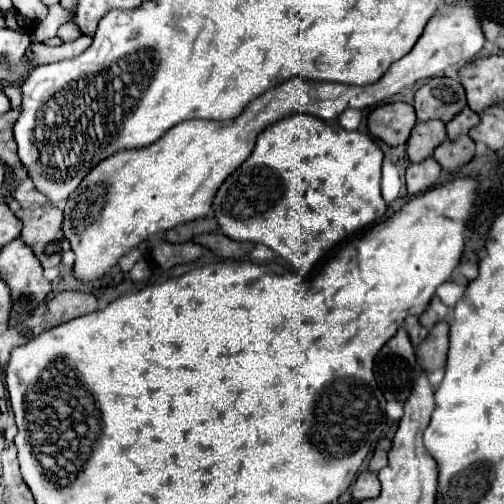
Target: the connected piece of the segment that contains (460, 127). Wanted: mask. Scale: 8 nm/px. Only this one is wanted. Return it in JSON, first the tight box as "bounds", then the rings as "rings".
{"bounds":[446,107,480,141],"rings":[[[466,107],[460,115],[456,115],[456,119],[452,119],[452,123],[446,125],[448,139],[450,139],[450,141],[458,139],[460,135],[468,133],[468,131],[470,131],[472,127],[476,127],[478,123],[480,123],[480,117],[478,117],[474,111],[470,111],[470,107]]]}

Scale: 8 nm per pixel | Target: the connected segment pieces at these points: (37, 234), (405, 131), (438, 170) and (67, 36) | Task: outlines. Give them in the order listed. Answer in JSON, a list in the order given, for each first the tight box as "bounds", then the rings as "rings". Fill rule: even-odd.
[{"bounds":[16,205,70,267],"rings":[[[42,205],[32,211],[16,211],[24,223],[22,241],[34,251],[42,267],[58,265],[62,253],[70,249],[70,243],[62,235],[62,211]]]},{"bounds":[368,103,416,147],"rings":[[[388,103],[368,115],[370,133],[390,147],[406,145],[414,125],[416,113],[414,107],[408,103]]]},{"bounds":[406,159,442,195],"rings":[[[426,159],[424,163],[408,165],[408,169],[406,169],[406,191],[410,195],[430,191],[440,181],[440,175],[442,175],[442,167],[434,159]]]},{"bounds":[58,21,82,41],"rings":[[[66,21],[60,29],[58,29],[58,37],[62,39],[62,41],[74,41],[74,39],[78,39],[82,33],[80,33],[80,29],[76,27],[76,23],[74,21]]]}]

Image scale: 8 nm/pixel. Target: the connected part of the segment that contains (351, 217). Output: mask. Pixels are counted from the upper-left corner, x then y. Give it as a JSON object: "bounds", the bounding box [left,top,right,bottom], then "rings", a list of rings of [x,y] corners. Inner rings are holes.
{"bounds":[214,113,388,275],"rings":[[[294,113],[282,121],[278,121],[276,125],[268,127],[266,131],[262,131],[258,135],[258,141],[256,141],[256,147],[252,151],[252,155],[222,183],[222,187],[218,189],[216,197],[214,197],[214,215],[216,215],[216,221],[220,225],[220,229],[234,241],[250,241],[250,243],[262,243],[266,247],[270,247],[272,251],[276,251],[276,255],[284,259],[291,267],[298,270],[298,273],[306,275],[310,273],[310,269],[320,261],[320,255],[324,257],[336,243],[344,241],[346,237],[354,235],[356,231],[362,231],[366,227],[370,227],[372,223],[380,223],[384,219],[384,213],[388,209],[386,201],[382,199],[380,195],[380,169],[382,169],[382,159],[384,159],[384,153],[382,149],[364,133],[360,131],[344,131],[336,121],[320,121],[312,115],[304,115],[304,113]]]}

